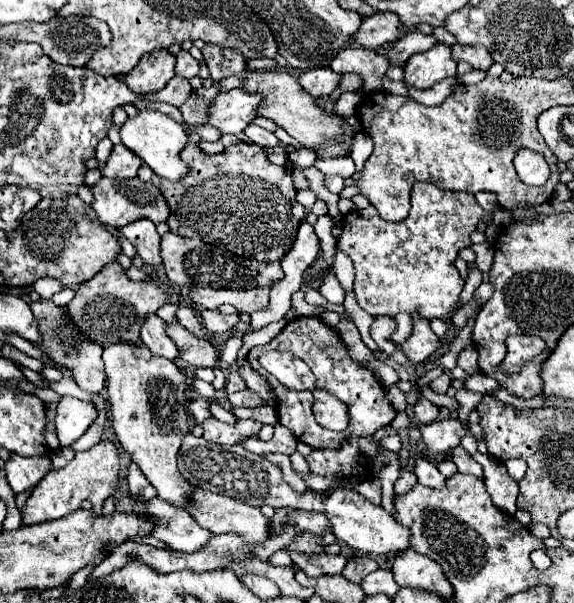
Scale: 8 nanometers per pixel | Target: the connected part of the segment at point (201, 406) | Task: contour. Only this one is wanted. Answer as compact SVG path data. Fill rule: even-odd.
M193 399L191 401L191 415L193 415L193 419L197 419L197 423L201 423L203 419L209 419L211 417L209 401L207 399Z

